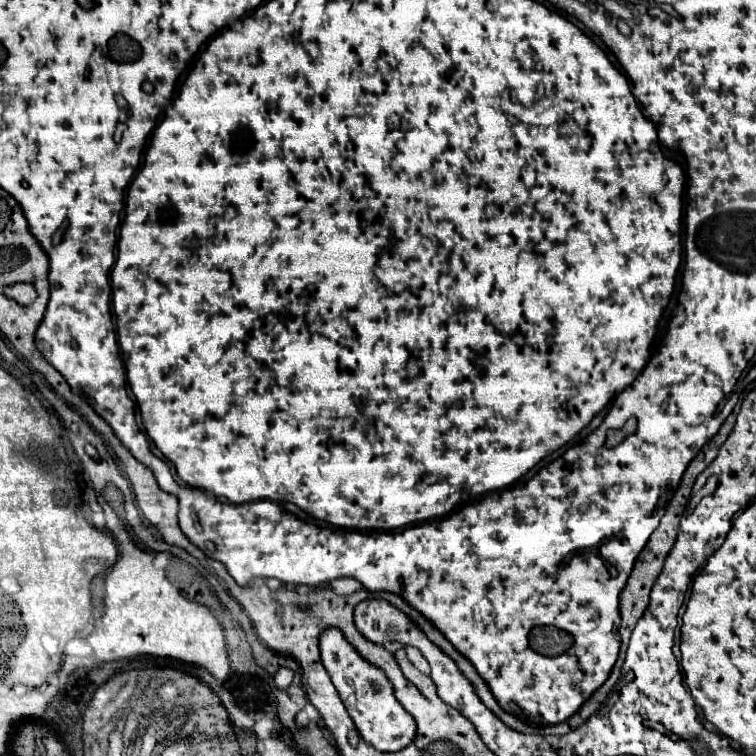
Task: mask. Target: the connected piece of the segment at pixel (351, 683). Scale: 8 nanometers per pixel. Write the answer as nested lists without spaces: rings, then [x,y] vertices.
[[[332,626],[332,628],[322,630],[320,654],[322,654],[322,664],[328,670],[332,684],[336,686],[340,694],[340,700],[344,702],[350,718],[354,720],[356,728],[360,730],[366,742],[370,742],[380,752],[398,752],[414,742],[416,732],[418,732],[416,722],[404,710],[404,706],[396,700],[390,680],[386,680],[384,672],[378,666],[366,662],[360,656],[354,650],[354,646],[346,642],[346,636],[338,628]]]

